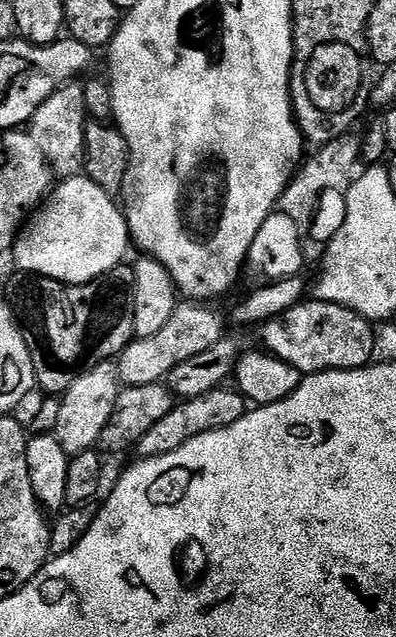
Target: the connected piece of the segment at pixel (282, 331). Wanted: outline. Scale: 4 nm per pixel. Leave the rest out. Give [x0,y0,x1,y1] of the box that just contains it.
[262,299,375,375]

